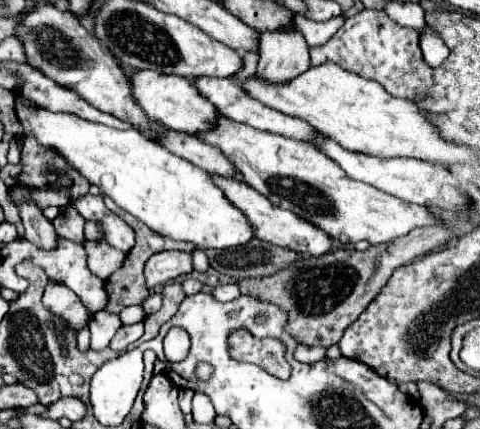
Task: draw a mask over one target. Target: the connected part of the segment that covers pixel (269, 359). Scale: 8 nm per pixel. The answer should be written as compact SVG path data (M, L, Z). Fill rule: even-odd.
M234 330L234 334L230 334L228 348L234 360L254 362L280 380L286 380L290 376L290 364L284 358L284 345L281 342L250 338L248 330Z

